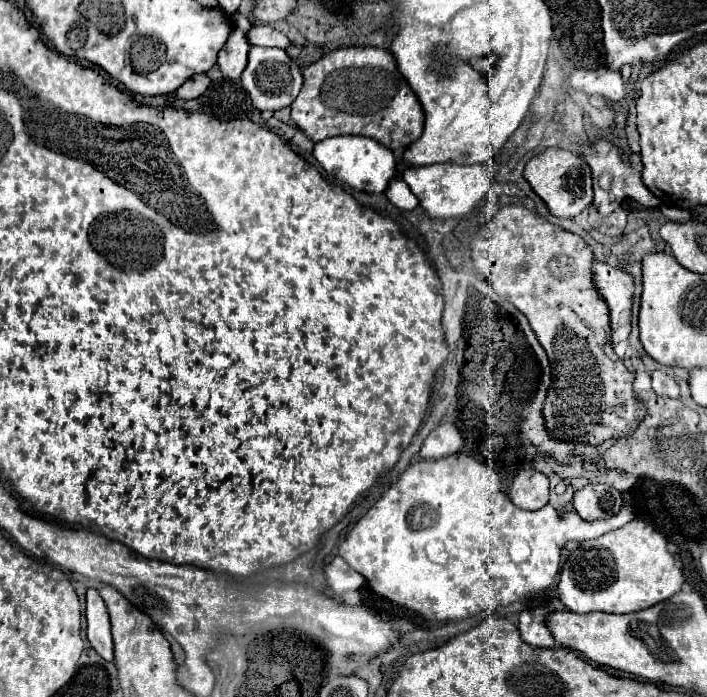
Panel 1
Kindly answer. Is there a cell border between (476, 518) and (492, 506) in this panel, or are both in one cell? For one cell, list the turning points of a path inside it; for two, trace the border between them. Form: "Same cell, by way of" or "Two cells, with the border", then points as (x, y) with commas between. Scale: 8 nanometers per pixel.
Same cell, by way of (481, 511)

